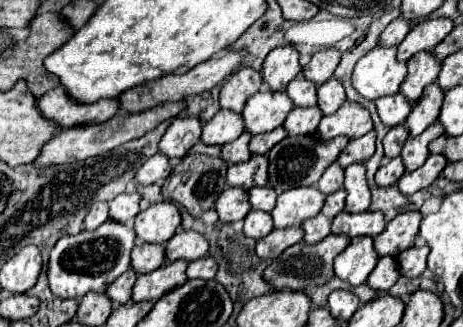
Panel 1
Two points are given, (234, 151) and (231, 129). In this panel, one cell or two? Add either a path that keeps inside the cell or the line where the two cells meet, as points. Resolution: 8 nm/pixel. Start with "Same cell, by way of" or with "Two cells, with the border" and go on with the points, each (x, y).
Two cells, with the border (222, 147), (223, 144), (237, 140), (245, 131)

